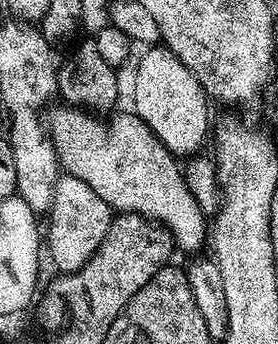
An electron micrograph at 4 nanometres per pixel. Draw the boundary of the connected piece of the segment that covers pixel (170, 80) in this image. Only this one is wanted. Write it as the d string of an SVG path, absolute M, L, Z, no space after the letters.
M157 44L148 47L146 52L139 60L135 70L135 78L133 80L133 110L137 116L149 125L158 136L158 140L166 146L170 152L176 157L185 158L200 151L199 148L203 144L203 139L208 139L209 128L207 132L207 123L210 122L211 116L207 113L207 103L209 97L204 92L201 82L197 82L197 78L192 71L172 51L166 46Z

